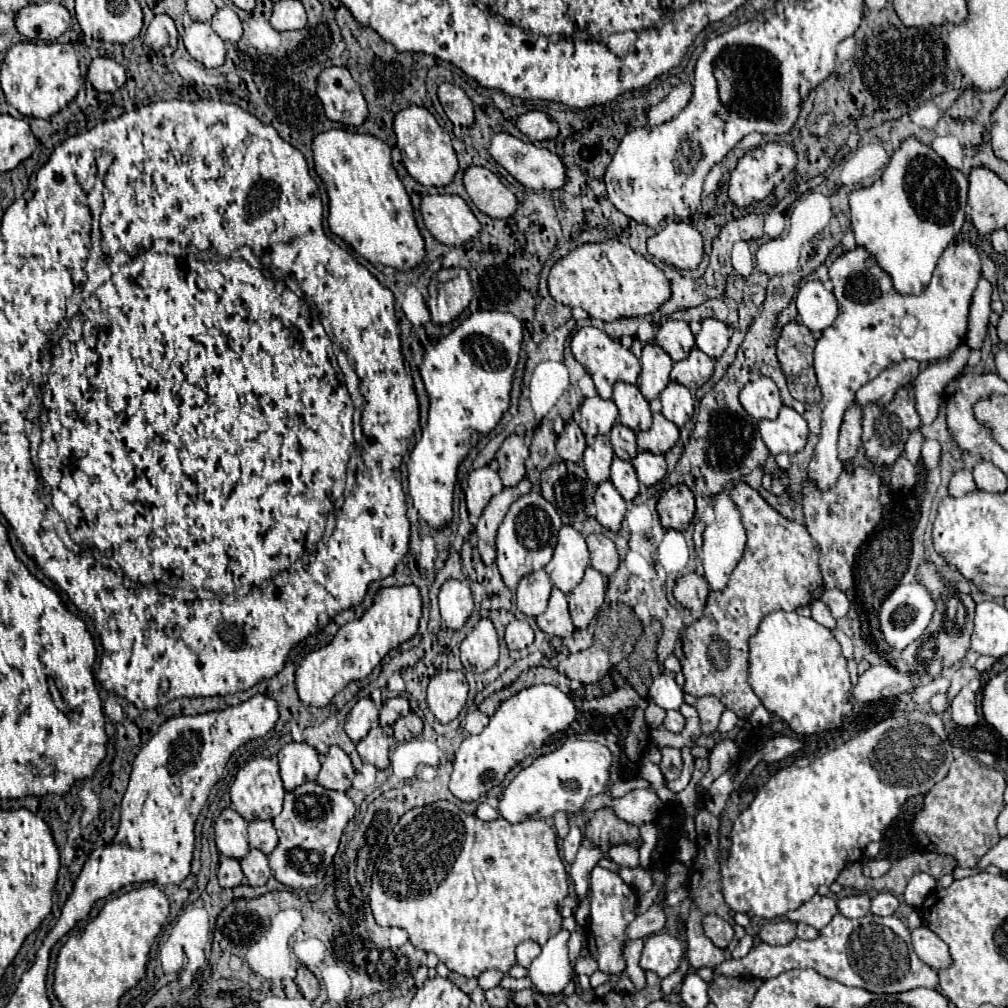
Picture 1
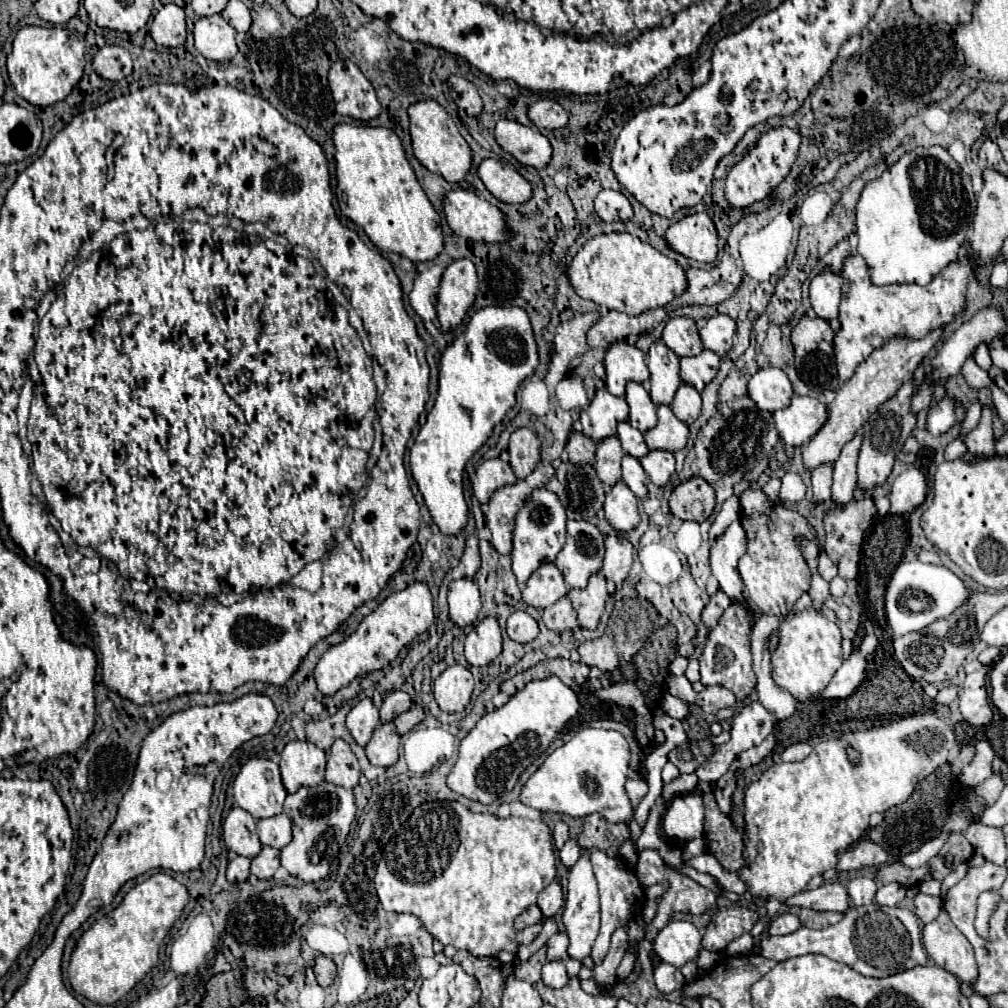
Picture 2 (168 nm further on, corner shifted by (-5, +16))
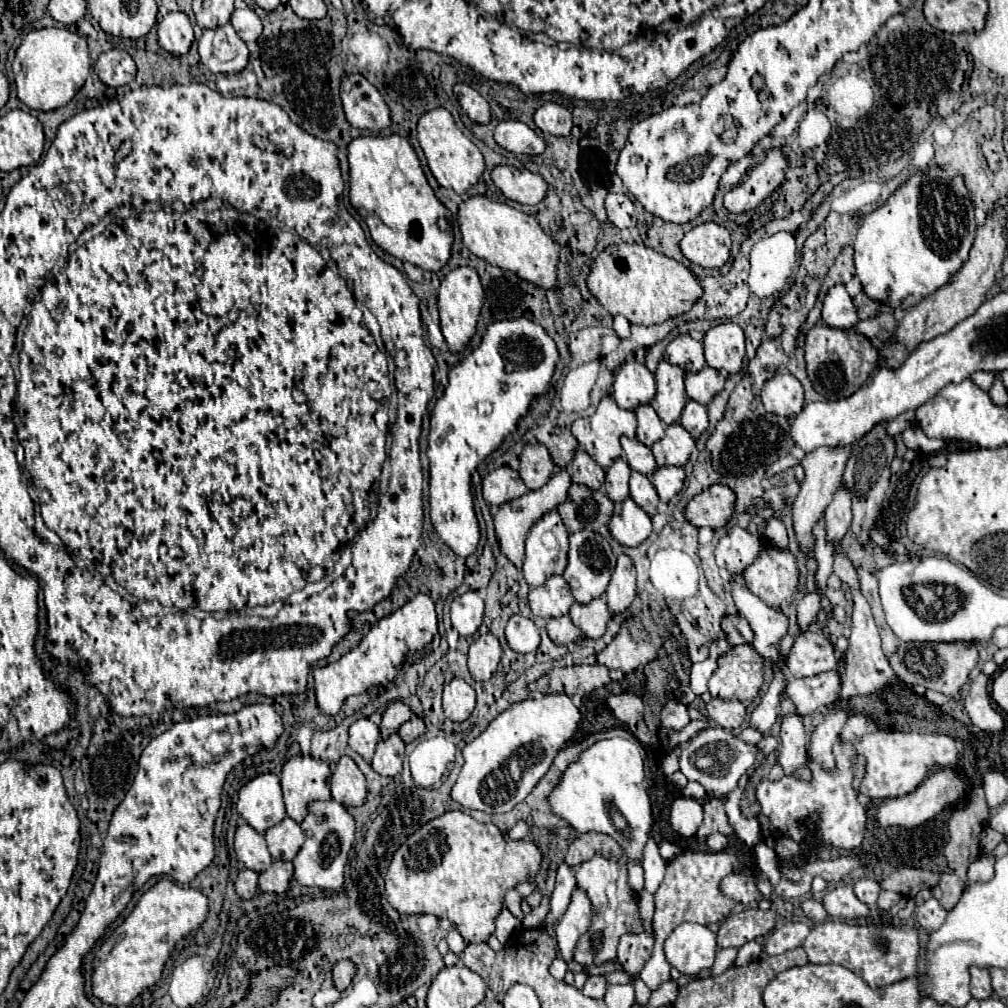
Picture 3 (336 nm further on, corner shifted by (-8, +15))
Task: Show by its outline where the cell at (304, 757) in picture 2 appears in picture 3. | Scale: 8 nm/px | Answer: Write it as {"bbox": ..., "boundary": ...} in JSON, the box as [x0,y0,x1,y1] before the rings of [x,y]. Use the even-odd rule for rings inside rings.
{"bbox":[281,755,331,823],"boundary":[[[311,755],[291,757],[281,771],[281,787],[287,815],[299,823],[305,817],[309,801],[329,799],[329,777],[331,767],[327,761],[313,759]]]}

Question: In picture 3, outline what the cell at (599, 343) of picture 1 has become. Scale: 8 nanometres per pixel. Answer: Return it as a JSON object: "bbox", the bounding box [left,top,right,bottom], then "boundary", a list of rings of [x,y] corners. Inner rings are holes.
{"bbox":[613,361,655,411],"boundary":[[[625,361],[615,371],[613,383],[613,399],[621,409],[635,411],[637,405],[649,403],[655,395],[655,377],[653,373],[639,361]]]}

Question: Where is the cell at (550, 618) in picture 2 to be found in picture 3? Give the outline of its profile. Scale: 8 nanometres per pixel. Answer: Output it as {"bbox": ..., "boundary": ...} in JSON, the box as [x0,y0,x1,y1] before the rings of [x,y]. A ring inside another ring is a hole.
{"bbox":[547,615,581,643],"boundary":[[[561,615],[561,617],[551,617],[547,621],[547,633],[555,643],[573,643],[581,637],[581,631],[573,625],[569,615]]]}

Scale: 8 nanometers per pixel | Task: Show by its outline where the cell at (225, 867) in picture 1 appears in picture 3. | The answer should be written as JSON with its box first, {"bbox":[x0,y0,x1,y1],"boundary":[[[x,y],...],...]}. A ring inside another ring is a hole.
{"bbox":[235,869,259,899],"boundary":[[[241,869],[237,879],[235,879],[235,891],[243,897],[243,899],[249,899],[253,895],[259,893],[259,887],[257,887],[257,873],[251,871],[251,869]]]}

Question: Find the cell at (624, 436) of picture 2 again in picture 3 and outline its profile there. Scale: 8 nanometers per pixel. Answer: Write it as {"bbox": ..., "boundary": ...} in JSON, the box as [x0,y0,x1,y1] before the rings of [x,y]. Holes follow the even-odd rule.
{"bbox":[621,437,657,475],"boundary":[[[621,437],[621,447],[625,451],[625,457],[627,457],[631,469],[637,469],[639,473],[649,475],[657,467],[651,449],[647,445],[643,445],[641,441],[629,439],[629,437]]]}

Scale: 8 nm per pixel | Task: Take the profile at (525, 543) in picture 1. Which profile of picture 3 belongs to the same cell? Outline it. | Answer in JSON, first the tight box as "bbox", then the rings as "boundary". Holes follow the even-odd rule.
{"bbox":[523,509,569,587],"boundary":[[[557,509],[545,513],[525,539],[523,577],[531,587],[541,585],[551,575],[561,575],[567,565],[569,533]]]}

